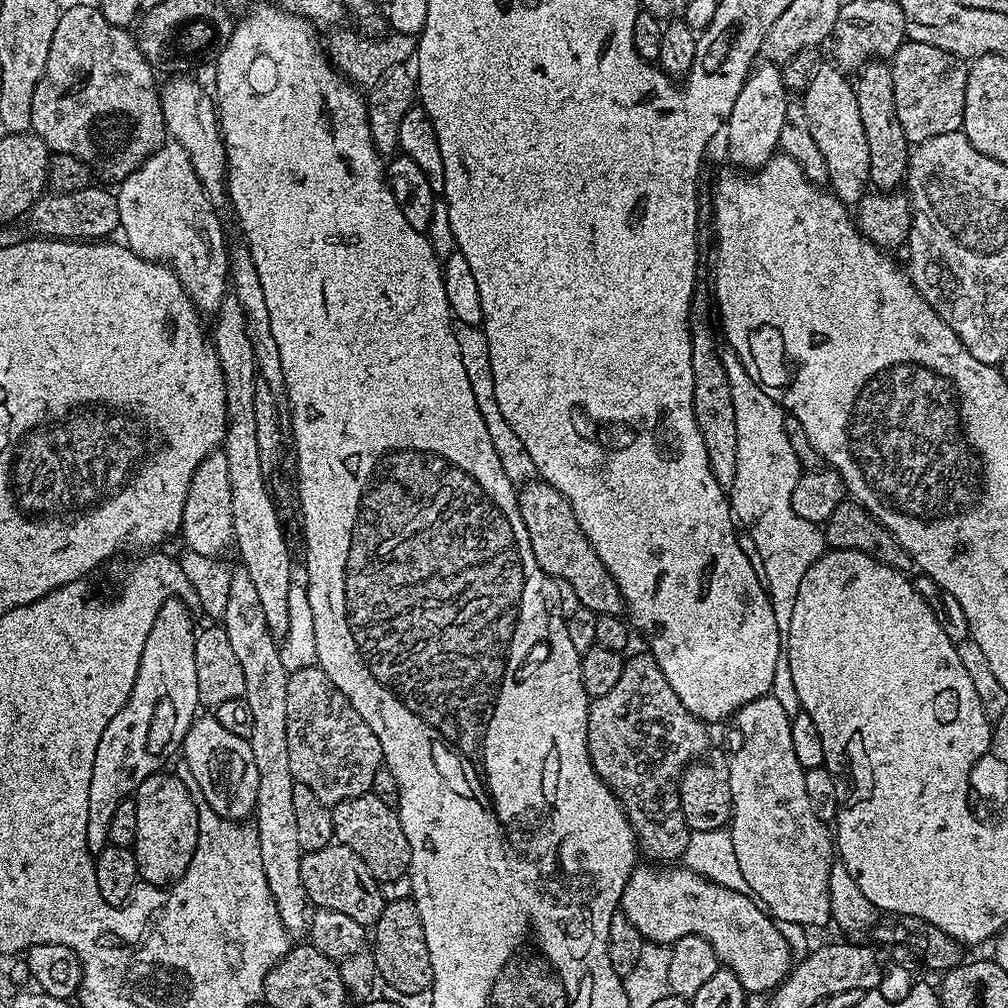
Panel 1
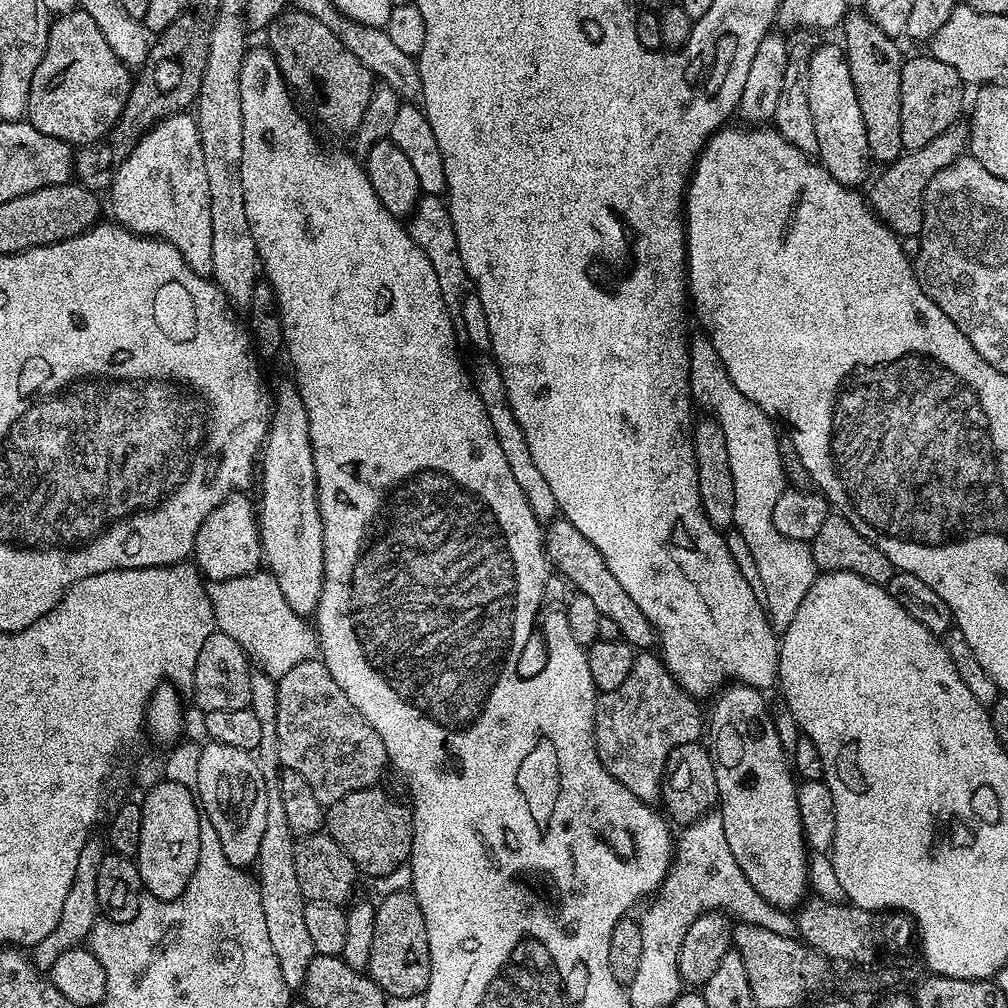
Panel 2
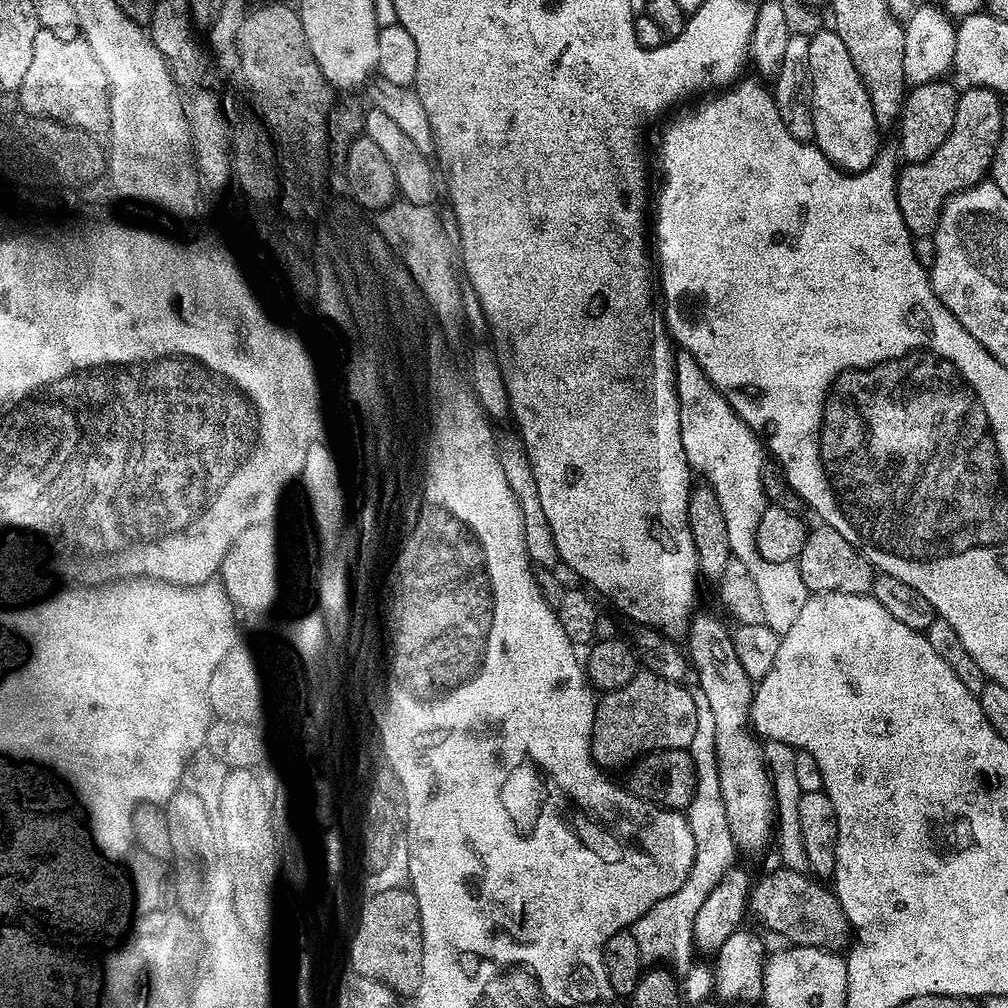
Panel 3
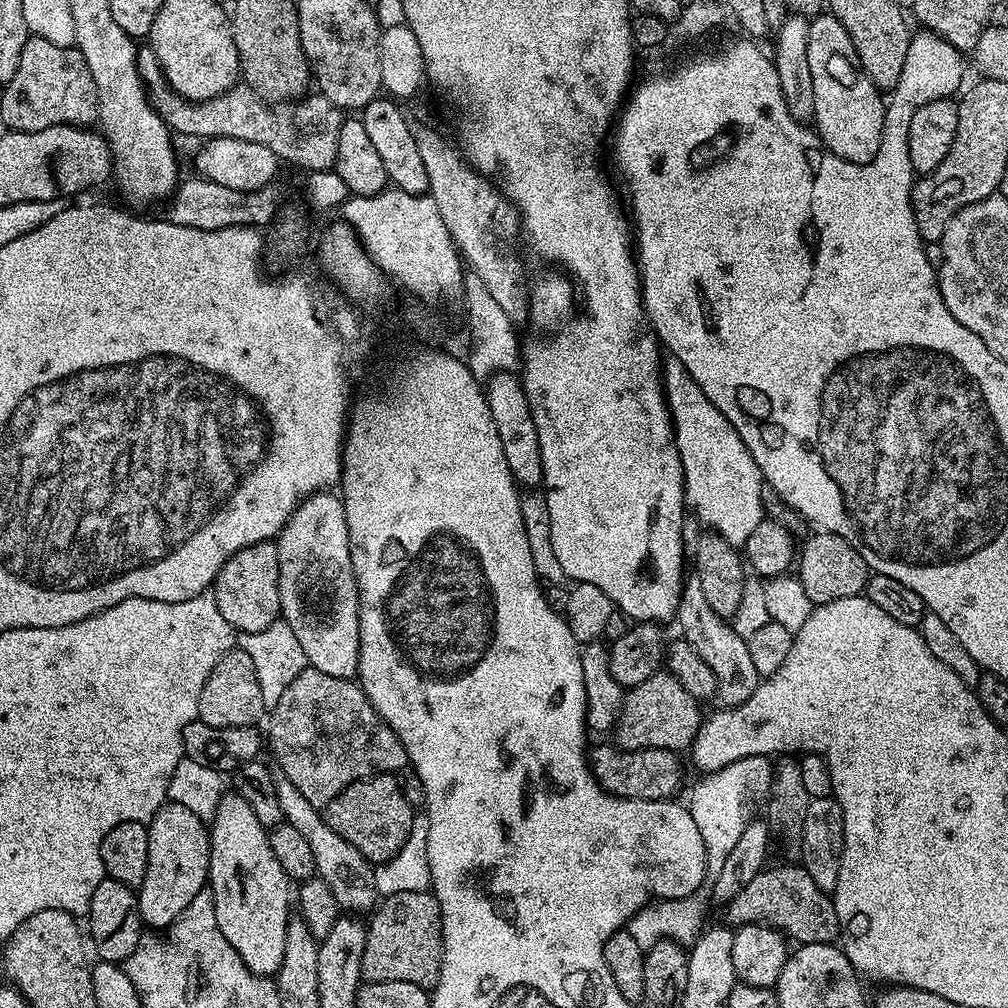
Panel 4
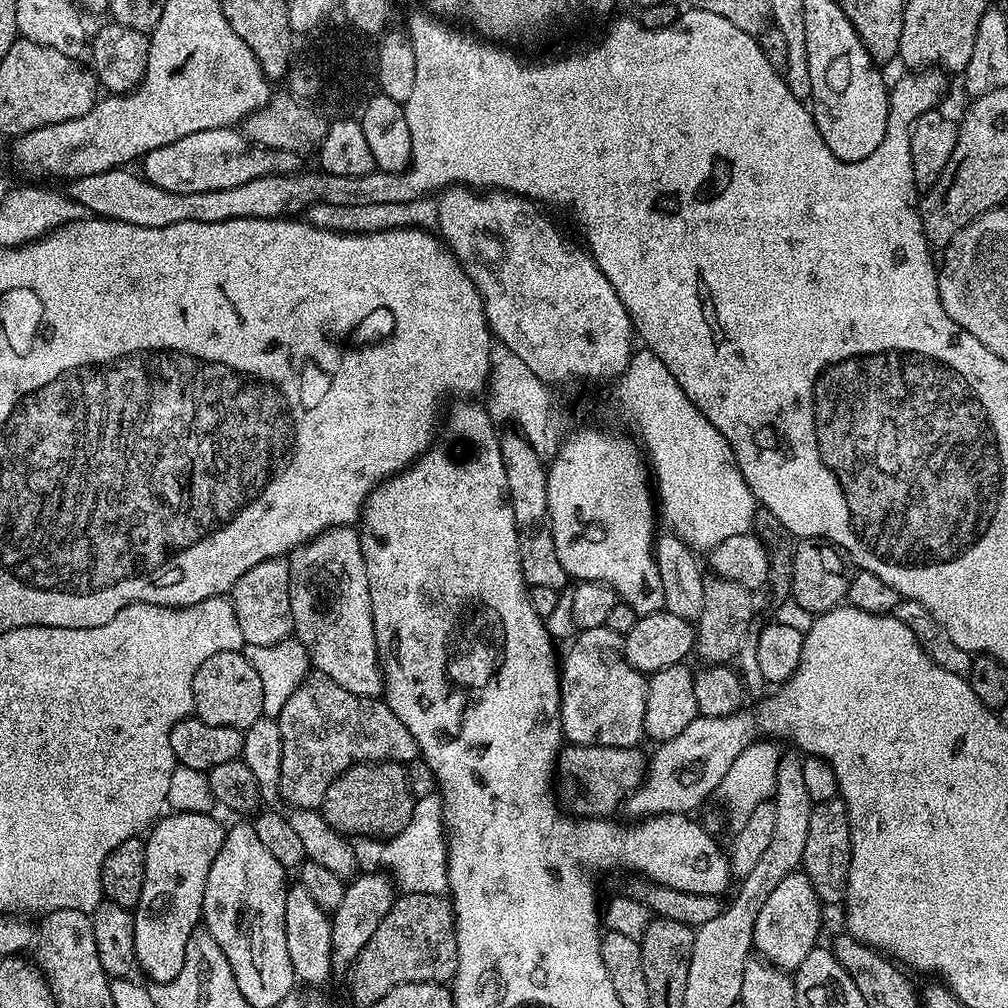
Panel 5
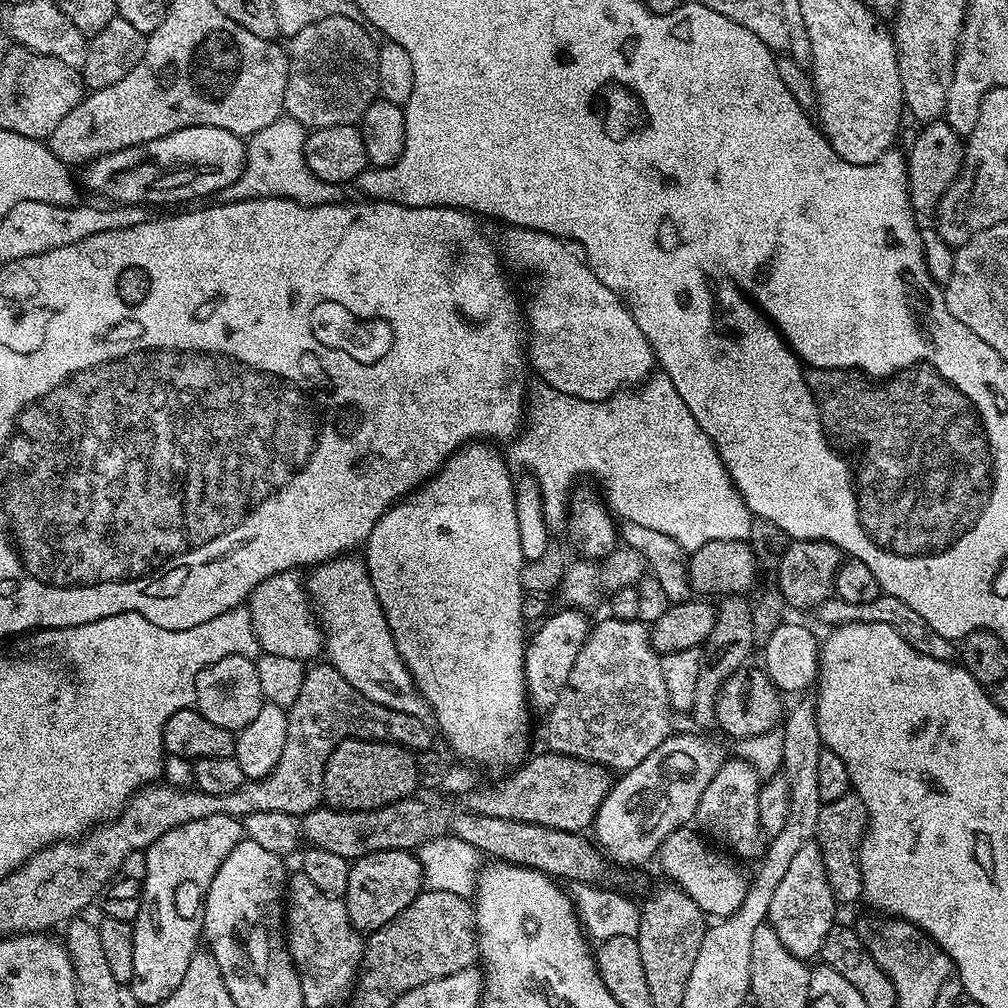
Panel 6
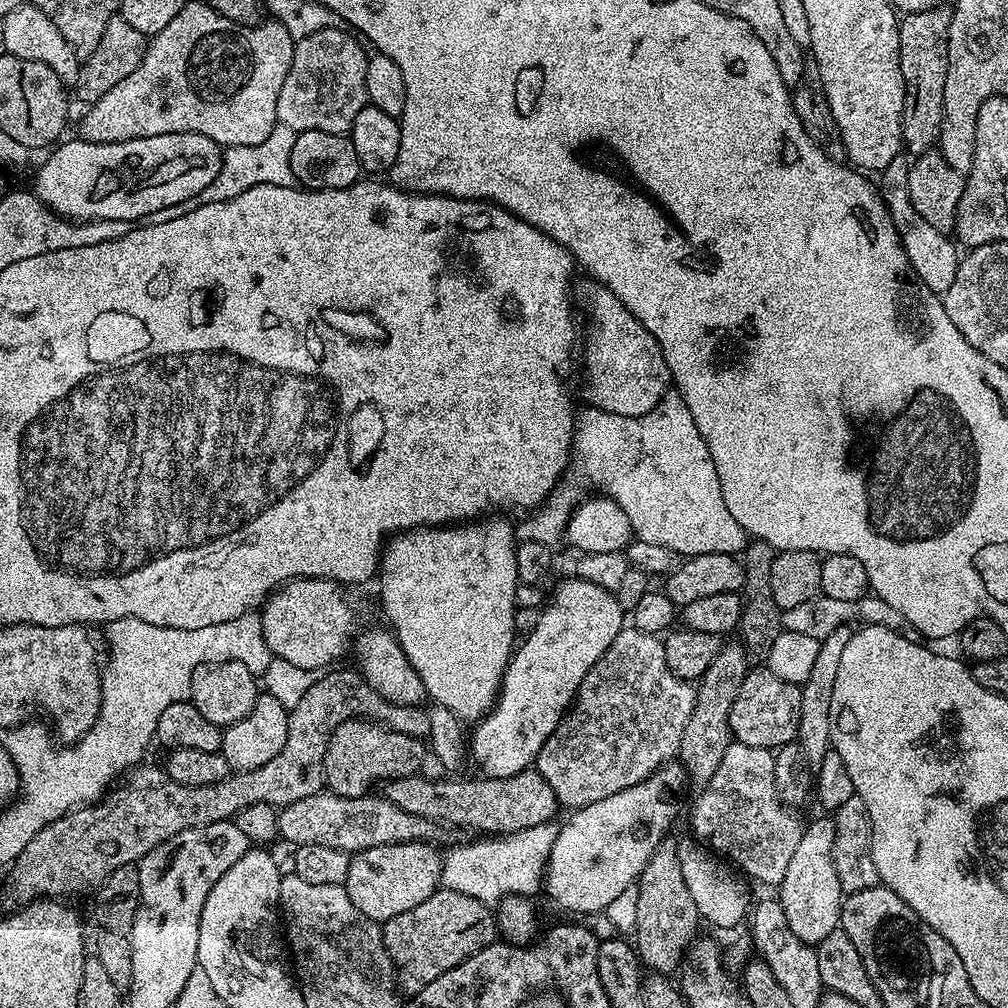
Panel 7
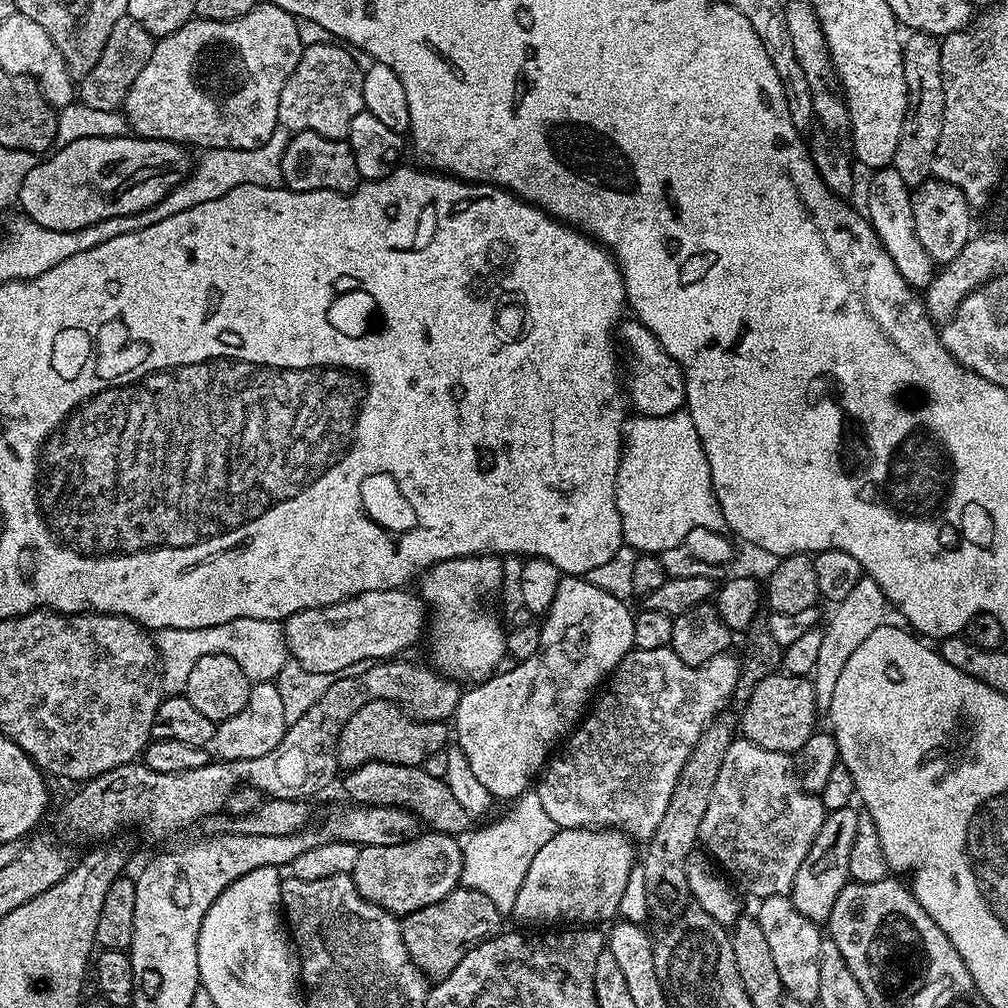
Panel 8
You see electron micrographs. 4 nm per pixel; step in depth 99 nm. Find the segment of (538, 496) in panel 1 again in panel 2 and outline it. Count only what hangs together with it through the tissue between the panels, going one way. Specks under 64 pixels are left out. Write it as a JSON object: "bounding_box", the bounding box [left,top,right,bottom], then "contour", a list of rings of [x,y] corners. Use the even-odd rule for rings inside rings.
{"bounding_box":[543,518,658,650],"contour":[[[556,518],[543,529],[544,533],[544,554],[548,558],[549,565],[559,575],[569,580],[571,587],[577,593],[585,595],[595,603],[600,616],[610,618],[618,626],[621,637],[637,650],[648,650],[657,643],[658,637],[656,627],[648,621],[646,614],[638,610],[634,598],[622,590],[622,582],[610,574],[610,566],[606,566],[606,558],[578,530],[578,526],[571,524],[569,520]],[[549,527],[549,528],[548,528]]]}

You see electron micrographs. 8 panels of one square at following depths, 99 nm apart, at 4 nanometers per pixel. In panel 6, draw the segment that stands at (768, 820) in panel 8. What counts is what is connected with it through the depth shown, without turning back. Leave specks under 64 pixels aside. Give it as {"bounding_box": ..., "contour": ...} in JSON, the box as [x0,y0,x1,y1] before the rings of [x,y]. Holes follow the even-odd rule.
{"bounding_box":[695,758,762,857],"contour":[[[739,758],[725,759],[724,765],[718,770],[718,774],[714,774],[714,779],[710,786],[706,786],[706,791],[698,802],[695,827],[709,841],[715,842],[721,849],[737,857],[759,857],[762,852],[762,833],[758,818],[758,794],[761,783],[762,778],[756,773],[754,766]]]}

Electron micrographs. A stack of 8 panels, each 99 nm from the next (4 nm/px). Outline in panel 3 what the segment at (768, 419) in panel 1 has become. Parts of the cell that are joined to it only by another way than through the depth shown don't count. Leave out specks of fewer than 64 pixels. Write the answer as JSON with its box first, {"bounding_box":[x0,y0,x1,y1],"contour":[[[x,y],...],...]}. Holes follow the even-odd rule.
{"bounding_box":[675,350,810,634],"contour":[[[680,350],[675,353],[675,357],[682,446],[686,450],[686,458],[693,469],[708,472],[709,481],[726,514],[726,534],[730,538],[733,557],[745,564],[758,586],[762,622],[770,630],[782,634],[790,630],[790,626],[794,626],[810,593],[806,582],[802,580],[799,563],[791,560],[768,560],[756,545],[758,522],[766,507],[765,445],[758,433],[732,408],[732,403],[716,388],[691,353]]]}

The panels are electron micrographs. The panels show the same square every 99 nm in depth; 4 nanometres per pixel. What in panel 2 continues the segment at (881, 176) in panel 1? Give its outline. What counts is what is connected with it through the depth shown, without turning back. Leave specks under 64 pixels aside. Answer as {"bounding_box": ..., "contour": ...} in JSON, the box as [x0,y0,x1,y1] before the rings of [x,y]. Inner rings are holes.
{"bounding_box":[842,10,905,166],"contour":[[[860,10],[849,11],[842,25],[842,47],[848,65],[850,66],[850,78],[854,78],[854,94],[858,94],[858,107],[862,110],[862,122],[866,122],[866,142],[868,143],[868,155],[880,166],[887,166],[904,152],[902,146],[902,66],[905,57],[900,56],[900,48],[893,37],[883,32],[867,14]]]}

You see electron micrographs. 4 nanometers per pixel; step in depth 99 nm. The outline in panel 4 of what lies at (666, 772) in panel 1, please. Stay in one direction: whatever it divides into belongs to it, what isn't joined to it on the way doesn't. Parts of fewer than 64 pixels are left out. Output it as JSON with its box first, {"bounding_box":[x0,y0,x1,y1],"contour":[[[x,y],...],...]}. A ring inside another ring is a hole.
{"bounding_box":[614,670,702,754],"contour":[[[657,670],[646,682],[636,688],[627,689],[624,704],[620,708],[620,719],[614,729],[615,743],[621,748],[642,750],[643,748],[665,748],[677,754],[691,749],[702,723],[701,705],[686,692],[678,678],[667,670]]]}

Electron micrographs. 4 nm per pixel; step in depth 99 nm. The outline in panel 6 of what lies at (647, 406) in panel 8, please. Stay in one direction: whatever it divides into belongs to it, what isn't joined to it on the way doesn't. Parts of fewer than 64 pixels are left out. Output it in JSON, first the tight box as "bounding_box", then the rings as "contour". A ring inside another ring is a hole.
{"bounding_box":[502,227,654,401],"contour":[[[509,227],[507,231],[504,248],[502,244],[503,259],[509,265],[512,263],[516,268],[525,268],[537,276],[536,296],[529,298],[528,312],[526,308],[526,355],[531,371],[535,375],[537,372],[543,383],[559,393],[584,401],[602,401],[619,391],[643,384],[653,375],[654,357],[650,342],[646,342],[646,334],[638,330],[638,322],[634,322],[630,310],[617,298],[614,290],[598,282],[587,260],[569,241],[529,228]]]}

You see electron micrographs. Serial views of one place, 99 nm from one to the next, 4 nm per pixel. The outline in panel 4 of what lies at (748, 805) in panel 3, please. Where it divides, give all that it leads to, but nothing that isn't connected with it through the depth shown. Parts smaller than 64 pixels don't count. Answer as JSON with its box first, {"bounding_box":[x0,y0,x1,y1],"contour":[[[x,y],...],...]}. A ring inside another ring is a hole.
{"bounding_box":[675,574,761,706],"contour":[[[695,574],[689,575],[682,584],[680,601],[676,607],[675,623],[680,623],[679,635],[697,651],[699,658],[713,671],[717,680],[716,696],[724,706],[735,706],[746,702],[760,685],[761,676],[754,670],[754,658],[750,658],[748,641],[739,637],[725,617],[714,614],[706,594],[702,591],[702,582]]]}

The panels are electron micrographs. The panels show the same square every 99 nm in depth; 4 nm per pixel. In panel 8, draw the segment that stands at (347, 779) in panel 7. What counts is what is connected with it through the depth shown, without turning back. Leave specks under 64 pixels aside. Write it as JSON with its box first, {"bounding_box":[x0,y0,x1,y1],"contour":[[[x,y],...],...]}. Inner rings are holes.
{"bounding_box":[336,700,450,770],"contour":[[[375,700],[366,702],[366,706],[350,714],[350,722],[342,726],[342,734],[338,738],[336,758],[339,767],[344,770],[351,770],[368,760],[394,762],[398,766],[422,766],[430,754],[445,751],[449,740],[450,728],[447,723],[414,720],[399,704]]]}

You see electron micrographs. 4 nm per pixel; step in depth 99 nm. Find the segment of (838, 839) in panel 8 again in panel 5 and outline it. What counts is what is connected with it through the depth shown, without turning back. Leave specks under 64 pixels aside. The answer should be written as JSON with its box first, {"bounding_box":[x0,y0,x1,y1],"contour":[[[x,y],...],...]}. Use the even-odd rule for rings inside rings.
{"bounding_box":[753,870,822,974],"contour":[[[802,870],[792,872],[782,878],[770,898],[766,898],[758,922],[754,922],[753,949],[774,967],[789,974],[795,973],[796,968],[806,962],[806,954],[818,946],[820,911],[822,905],[808,875]]]}

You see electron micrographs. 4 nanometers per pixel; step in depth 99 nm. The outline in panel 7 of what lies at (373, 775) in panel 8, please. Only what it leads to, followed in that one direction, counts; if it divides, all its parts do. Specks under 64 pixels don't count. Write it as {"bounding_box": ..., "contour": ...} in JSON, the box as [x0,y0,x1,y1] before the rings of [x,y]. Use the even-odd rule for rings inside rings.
{"bounding_box":[382,767,558,834],"contour":[[[535,767],[510,778],[479,778],[480,780],[428,780],[419,774],[389,780],[382,795],[406,814],[418,814],[444,826],[473,828],[476,834],[507,834],[521,832],[530,826],[549,823],[558,811],[556,795]]]}

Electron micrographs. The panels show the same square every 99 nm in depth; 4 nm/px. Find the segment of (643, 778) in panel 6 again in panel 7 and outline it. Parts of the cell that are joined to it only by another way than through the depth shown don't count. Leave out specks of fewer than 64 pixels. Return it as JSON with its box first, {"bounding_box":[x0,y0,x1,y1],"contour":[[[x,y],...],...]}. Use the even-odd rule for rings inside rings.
{"bounding_box":[546,762,689,914],"contour":[[[669,762],[660,765],[652,775],[642,782],[622,790],[618,794],[610,794],[610,798],[602,798],[602,802],[594,802],[585,808],[571,813],[568,821],[560,824],[558,838],[554,838],[554,846],[548,855],[548,871],[546,873],[546,892],[560,908],[568,912],[584,912],[583,914],[600,914],[623,894],[631,889],[640,879],[646,862],[654,854],[661,842],[669,835],[672,823],[680,812],[680,791],[689,783],[684,765]]]}

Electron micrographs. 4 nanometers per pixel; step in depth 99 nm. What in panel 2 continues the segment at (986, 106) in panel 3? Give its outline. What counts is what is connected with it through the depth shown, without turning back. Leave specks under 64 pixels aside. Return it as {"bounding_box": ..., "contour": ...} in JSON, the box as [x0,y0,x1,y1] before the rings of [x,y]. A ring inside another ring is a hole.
{"bounding_box":[866,123,970,238],"contour":[[[967,123],[951,124],[934,142],[922,146],[922,150],[904,152],[897,160],[883,169],[884,172],[876,181],[871,181],[872,189],[866,192],[866,199],[873,212],[887,224],[891,232],[901,238],[919,237],[924,217],[924,195],[926,186],[938,170],[950,166],[961,156],[965,155],[970,144],[970,128]]]}

